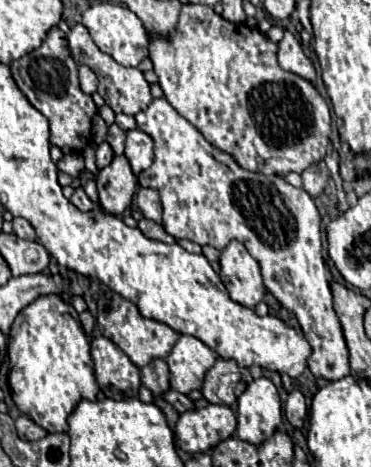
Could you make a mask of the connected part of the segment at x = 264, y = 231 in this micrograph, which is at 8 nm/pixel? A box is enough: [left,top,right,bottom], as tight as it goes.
[136,98,350,380]

